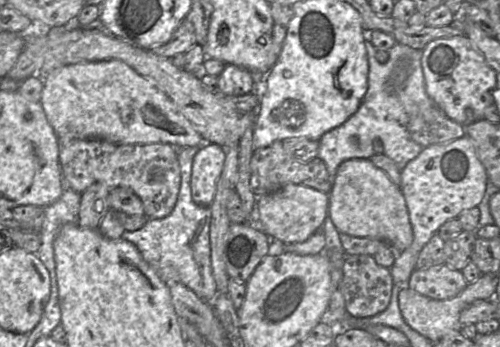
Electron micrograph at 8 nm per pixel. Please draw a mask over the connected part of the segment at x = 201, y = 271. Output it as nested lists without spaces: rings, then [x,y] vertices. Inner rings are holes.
[[[198,146],[177,148],[181,183],[173,211],[161,219],[148,219],[144,226],[138,230],[125,230],[121,238],[137,247],[143,259],[168,287],[175,283],[182,283],[200,299],[212,303],[219,292],[212,272],[211,209],[210,207],[197,205],[191,195],[192,163],[199,149]]]

